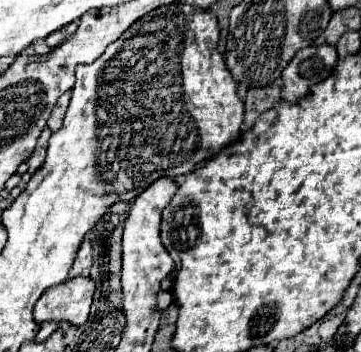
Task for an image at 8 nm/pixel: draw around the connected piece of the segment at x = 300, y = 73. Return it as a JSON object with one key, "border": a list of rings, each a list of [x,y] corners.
{"border":[[[312,45],[300,49],[282,71],[282,99],[300,101],[300,97],[304,97],[304,93],[308,93],[312,85],[320,83],[332,73],[336,61],[338,55],[332,45]]]}

